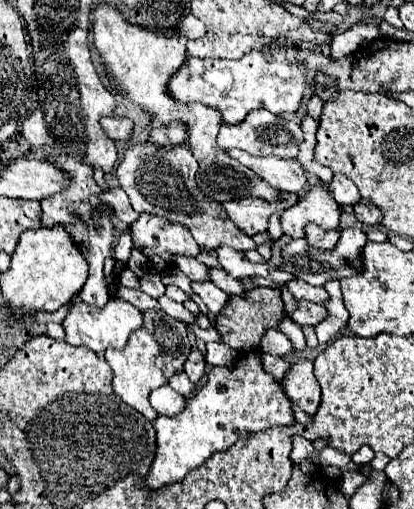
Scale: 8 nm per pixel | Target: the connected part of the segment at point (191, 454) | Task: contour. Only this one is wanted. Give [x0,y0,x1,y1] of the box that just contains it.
[144,353,294,489]

